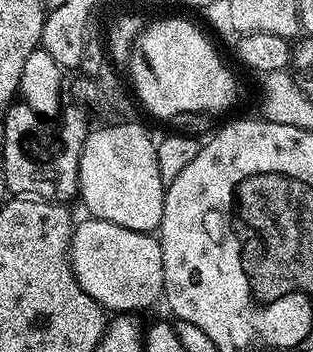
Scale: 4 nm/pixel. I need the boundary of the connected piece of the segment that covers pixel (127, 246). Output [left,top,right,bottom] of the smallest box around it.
[69,217,163,312]

